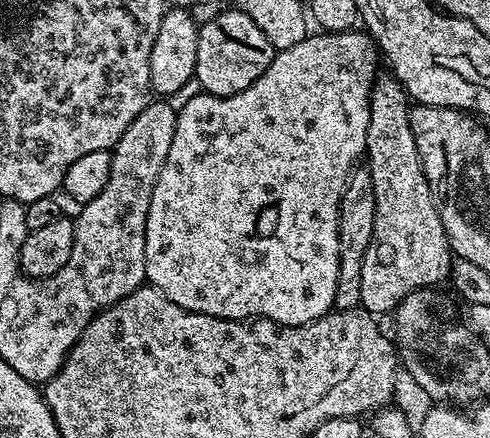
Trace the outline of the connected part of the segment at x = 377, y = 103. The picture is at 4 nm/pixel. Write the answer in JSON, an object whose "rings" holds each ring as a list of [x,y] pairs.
{"rings":[[[392,74],[378,75],[373,82],[373,93],[369,99],[369,125],[365,156],[375,182],[375,230],[371,230],[371,246],[363,258],[363,275],[361,278],[360,307],[372,312],[374,317],[392,313],[397,303],[417,288],[433,288],[440,280],[448,281],[453,271],[453,249],[449,247],[449,236],[441,221],[441,212],[429,187],[423,162],[419,158],[419,146],[415,146],[415,134],[411,134],[409,110],[411,101],[404,88]]]}

